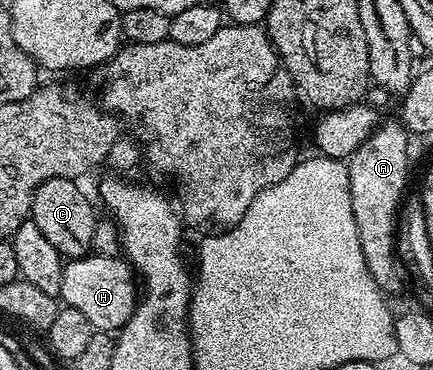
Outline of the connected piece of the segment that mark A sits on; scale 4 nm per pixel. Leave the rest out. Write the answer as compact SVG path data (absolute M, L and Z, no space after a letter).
M381 122L365 143L347 160L350 181L350 197L354 205L354 221L358 225L358 237L362 241L362 257L366 257L366 269L382 289L389 289L396 283L397 224L401 213L402 200L405 198L404 186L408 183L408 139L409 132L399 122Z

